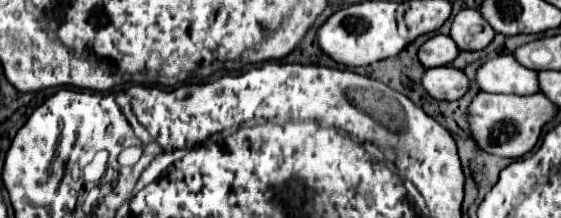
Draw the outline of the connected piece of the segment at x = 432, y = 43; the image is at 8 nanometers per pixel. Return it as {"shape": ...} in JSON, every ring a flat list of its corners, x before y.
{"shape":[[434,34,432,38,428,38,420,50,418,50,418,58,420,64,424,68,434,68,434,66,444,66,450,64,456,56,458,56,458,46,450,36,444,34]]}

